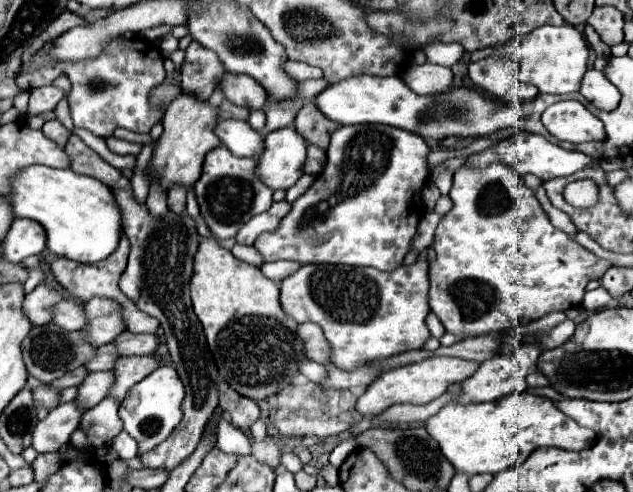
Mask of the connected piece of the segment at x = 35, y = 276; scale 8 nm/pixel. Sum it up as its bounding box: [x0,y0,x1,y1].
[25,267,45,293]

